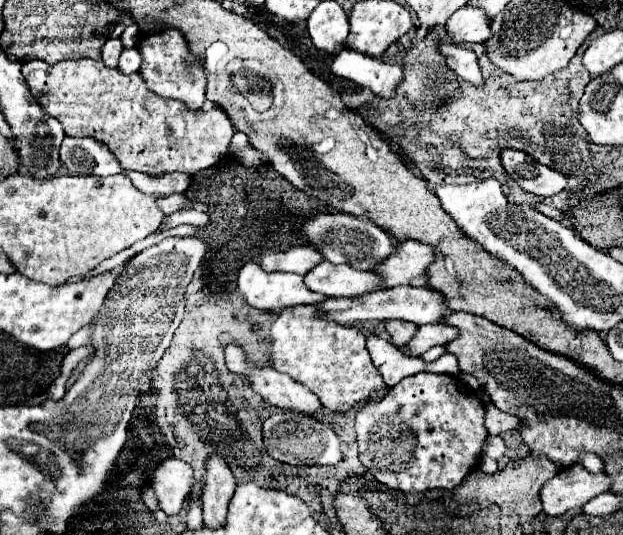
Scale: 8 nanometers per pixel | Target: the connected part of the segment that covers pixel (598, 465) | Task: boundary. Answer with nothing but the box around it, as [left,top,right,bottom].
[580,454,604,474]

